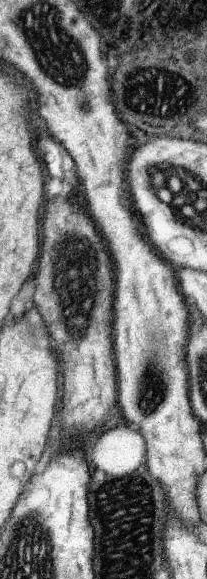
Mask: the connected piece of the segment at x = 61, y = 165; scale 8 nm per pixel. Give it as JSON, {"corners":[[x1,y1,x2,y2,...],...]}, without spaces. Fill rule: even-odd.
{"corners":[[37,136,37,152,43,158,50,177,62,179,70,187,76,185,79,177,74,162,60,143,56,143,52,137]]}

